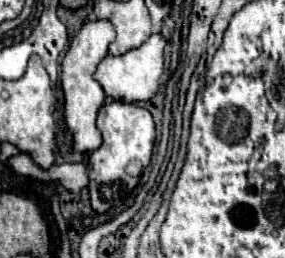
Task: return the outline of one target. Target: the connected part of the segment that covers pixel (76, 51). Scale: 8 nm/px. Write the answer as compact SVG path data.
M89 20L83 24L79 34L71 40L71 46L61 64L61 86L65 94L65 124L73 136L73 150L87 154L101 146L101 132L95 126L95 116L105 102L105 92L101 84L93 78L97 64L107 56L109 44L115 40L113 24L109 20Z

